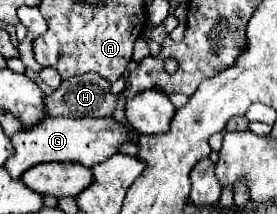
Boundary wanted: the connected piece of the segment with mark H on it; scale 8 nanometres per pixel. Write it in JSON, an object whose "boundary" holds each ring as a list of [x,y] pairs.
{"boundary":[[[87,72],[63,80],[61,86],[45,98],[45,116],[67,118],[105,118],[115,110],[117,96],[111,92],[109,80]]]}

